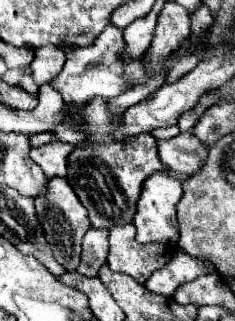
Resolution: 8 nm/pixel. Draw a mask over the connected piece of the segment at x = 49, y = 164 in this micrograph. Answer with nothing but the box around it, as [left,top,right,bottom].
[30,141,74,179]

